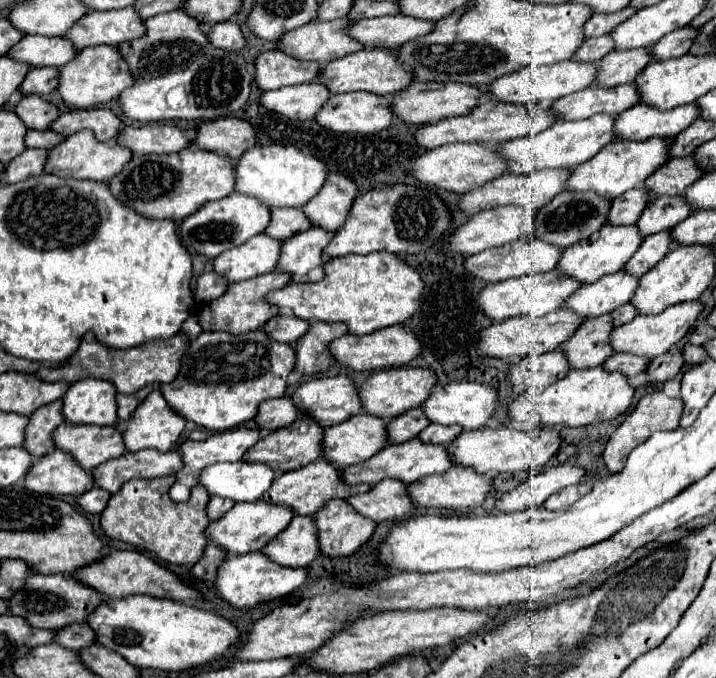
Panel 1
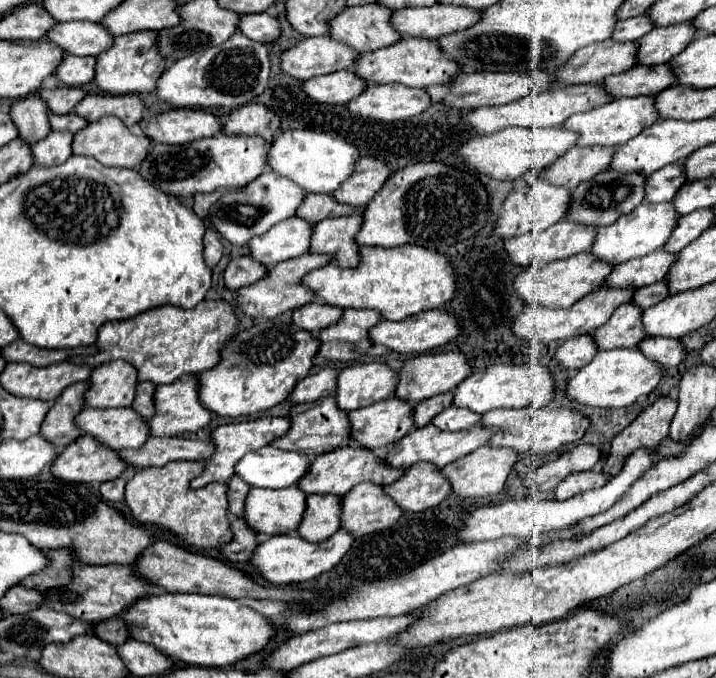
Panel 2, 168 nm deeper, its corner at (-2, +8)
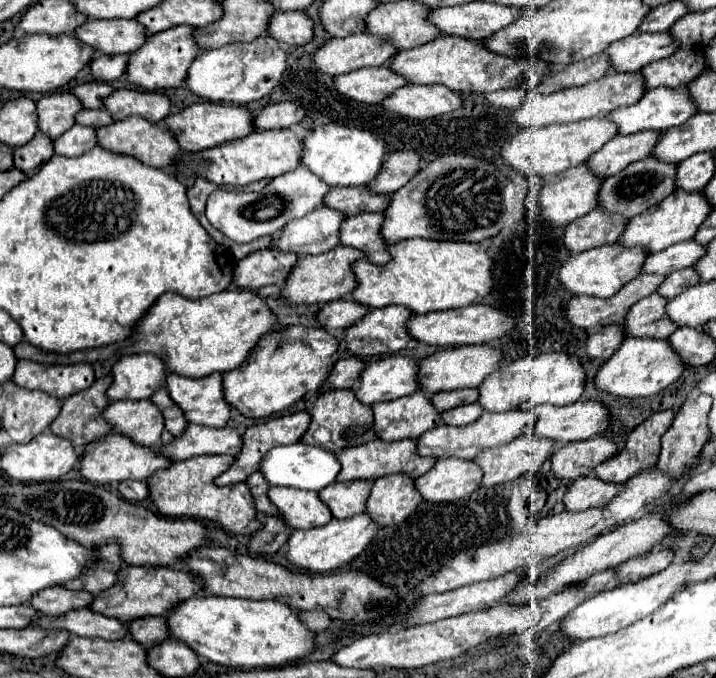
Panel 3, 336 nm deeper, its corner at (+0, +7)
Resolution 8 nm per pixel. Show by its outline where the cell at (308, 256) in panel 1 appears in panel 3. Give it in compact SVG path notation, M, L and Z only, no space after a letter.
M357 214L357 216L345 218L339 228L339 242L343 246L353 246L361 250L371 264L385 264L389 260L389 254L387 254L387 244L381 240L381 234L379 234L381 216L383 214Z

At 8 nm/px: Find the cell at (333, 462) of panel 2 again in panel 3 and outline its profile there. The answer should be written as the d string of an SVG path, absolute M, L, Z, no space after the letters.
M371 440L361 446L345 448L337 454L337 460L341 464L341 470L337 474L337 482L349 482L349 480L377 480L387 474L407 474L409 478L417 478L425 474L435 460L433 458L421 458L413 454L415 440L399 440L399 442L383 442L383 440Z

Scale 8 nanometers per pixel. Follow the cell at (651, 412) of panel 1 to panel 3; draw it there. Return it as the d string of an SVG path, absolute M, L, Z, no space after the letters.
M673 410L655 412L651 418L647 418L643 424L627 434L623 450L599 464L595 468L595 474L605 482L623 484L627 478L655 466L661 450L659 440L671 426L671 422Z

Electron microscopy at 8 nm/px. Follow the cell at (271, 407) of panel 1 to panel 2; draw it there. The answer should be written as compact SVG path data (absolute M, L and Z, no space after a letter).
M331 367L313 371L309 377L305 377L303 381L297 383L297 387L293 389L289 401L293 401L293 403L313 403L321 397L333 395L337 375L339 375L339 371L331 369Z

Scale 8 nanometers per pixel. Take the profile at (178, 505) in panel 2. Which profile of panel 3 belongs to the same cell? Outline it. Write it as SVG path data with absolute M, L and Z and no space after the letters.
M195 456L183 462L173 462L169 468L157 470L153 476L147 478L149 500L157 508L157 512L165 518L209 520L227 534L249 536L255 530L259 530L259 522L255 520L253 502L249 500L249 490L245 488L245 484L235 484L225 488L217 488L213 484L213 478L219 476L231 462L233 456Z

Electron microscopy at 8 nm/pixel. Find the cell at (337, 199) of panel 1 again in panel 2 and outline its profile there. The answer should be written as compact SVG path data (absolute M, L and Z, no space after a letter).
M363 157L359 159L355 173L333 195L339 203L365 207L391 177L391 173L393 171L383 161L375 157Z

